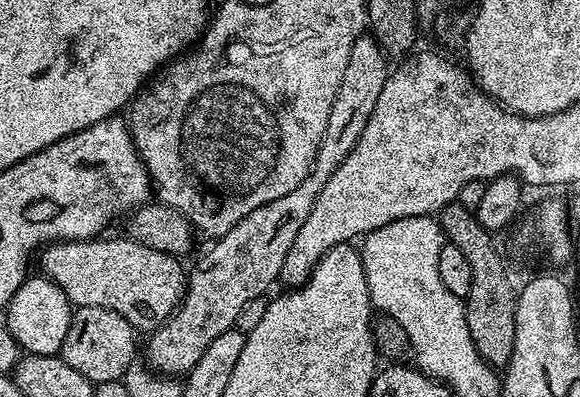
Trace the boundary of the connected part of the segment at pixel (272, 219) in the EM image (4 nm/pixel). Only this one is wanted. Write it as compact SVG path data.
M362 36L355 40L351 60L347 60L347 72L343 72L339 92L335 92L335 104L331 104L331 116L327 116L327 128L321 137L309 175L298 186L291 188L287 196L279 196L279 200L271 200L255 208L255 212L243 216L243 220L239 220L231 232L216 239L210 245L213 247L198 260L193 274L191 270L188 275L187 289L180 306L148 335L148 365L158 375L188 374L199 356L203 356L207 344L211 344L215 336L223 336L234 329L239 311L249 301L262 297L266 293L264 290L280 279L287 251L295 244L299 228L307 224L307 216L311 216L311 208L319 192L323 192L323 184L327 184L343 160L347 160L351 148L355 148L359 136L363 136L363 128L367 128L371 112L375 112L375 100L379 100L379 92L383 92L383 84L391 73L391 66L385 61L387 55L374 37Z

